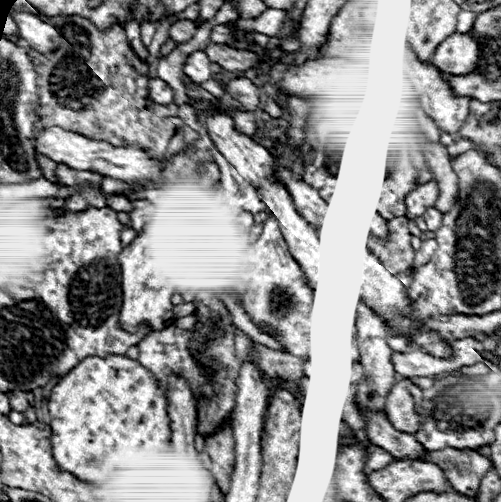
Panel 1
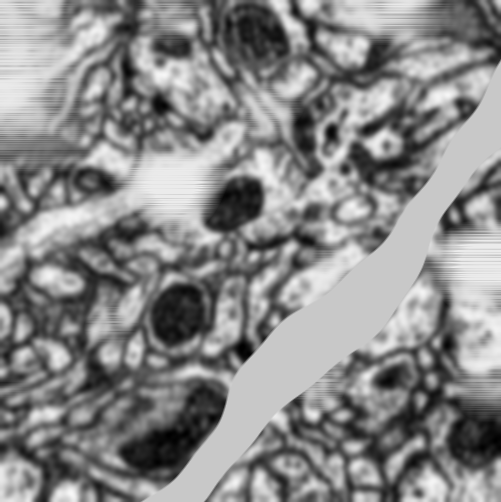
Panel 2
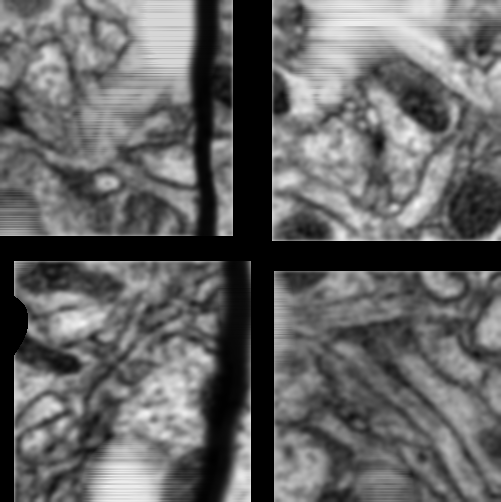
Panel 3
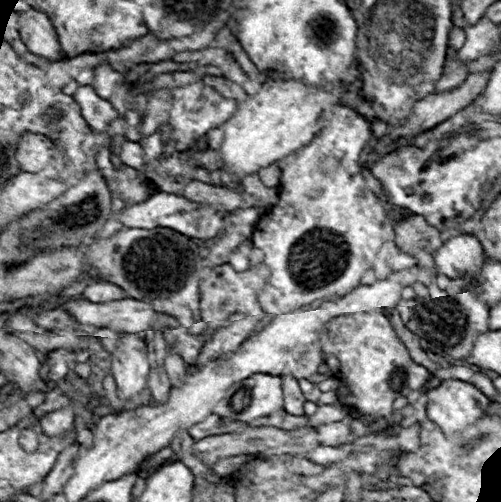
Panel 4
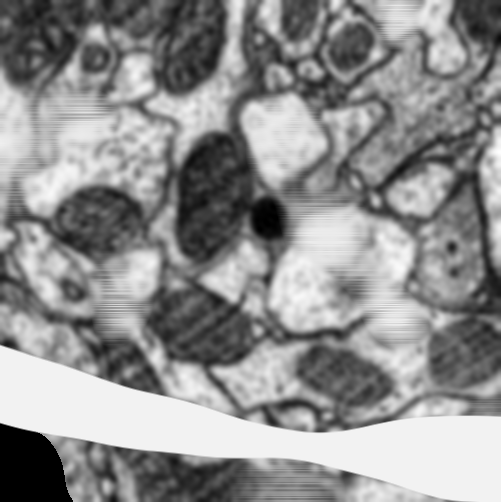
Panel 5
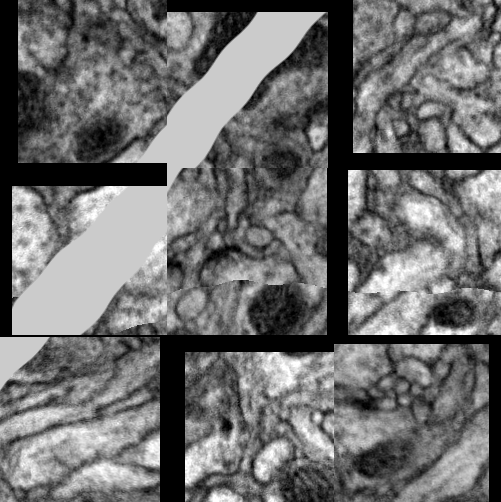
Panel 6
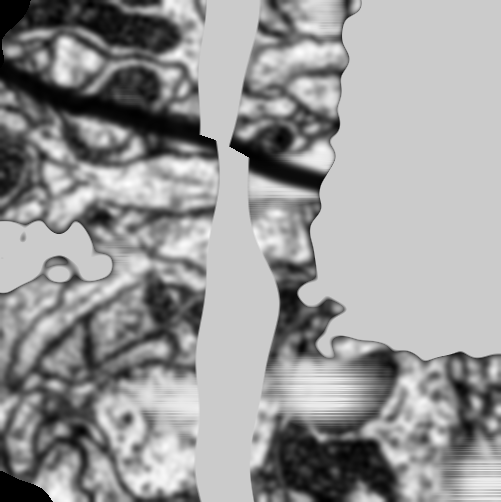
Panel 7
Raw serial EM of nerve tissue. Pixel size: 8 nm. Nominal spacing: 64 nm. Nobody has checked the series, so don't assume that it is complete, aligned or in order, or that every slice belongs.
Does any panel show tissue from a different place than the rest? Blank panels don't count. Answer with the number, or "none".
5

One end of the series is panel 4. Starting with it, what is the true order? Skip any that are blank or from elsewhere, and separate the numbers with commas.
4, 2, 6, 3, 1, 7

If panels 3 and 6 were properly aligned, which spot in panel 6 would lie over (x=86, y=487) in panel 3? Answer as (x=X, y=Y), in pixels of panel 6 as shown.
(x=38, y=12)

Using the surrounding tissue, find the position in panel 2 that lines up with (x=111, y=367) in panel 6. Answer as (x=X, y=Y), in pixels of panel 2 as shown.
(x=476, y=188)

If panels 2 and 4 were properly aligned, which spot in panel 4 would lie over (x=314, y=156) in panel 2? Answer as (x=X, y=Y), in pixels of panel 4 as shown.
(x=397, y=200)

